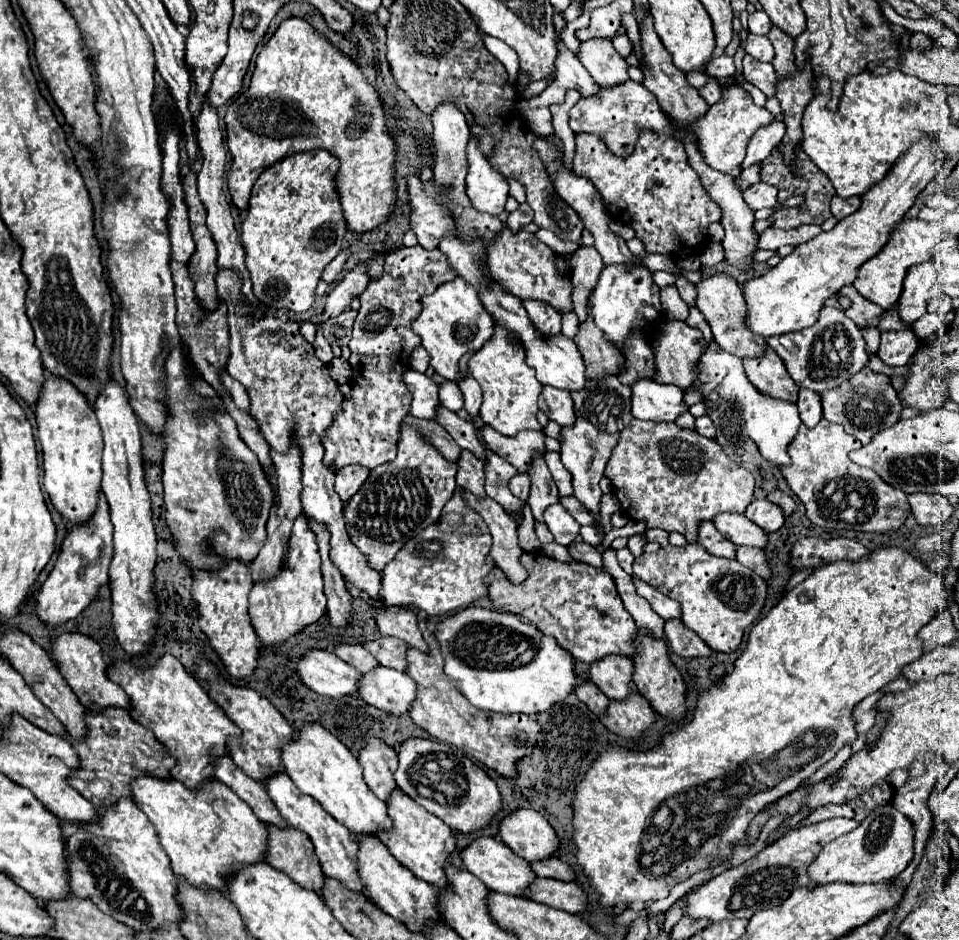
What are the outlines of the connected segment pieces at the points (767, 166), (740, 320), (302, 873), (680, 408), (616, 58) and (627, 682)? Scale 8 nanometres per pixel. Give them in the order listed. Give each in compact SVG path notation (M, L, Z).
M778 147L772 151L772 155L768 159L762 161L762 181L764 183L770 183L778 189L778 203L782 203L784 199L792 197L792 195L804 195L806 201L796 207L796 209L780 209L772 215L772 221L774 221L774 227L782 227L782 229L792 229L792 227L800 227L804 223L816 223L816 225L822 225L828 217L832 217L830 213L830 199L834 197L834 187L832 183L826 179L826 175L816 169L814 163L810 163L810 159L806 157L806 153L802 153L802 149L796 149L796 155L800 155L800 163L798 163L798 169L796 173L790 173L788 167L784 165L782 161L782 153L778 151Z
M714 275L710 279L702 279L700 283L696 283L696 289L698 289L696 307L704 315L704 319L708 321L708 325L710 325L710 329L714 333L714 341L724 351L728 351L730 355L736 355L740 359L754 359L754 357L764 355L764 351L768 349L768 343L766 343L764 337L748 331L744 295L740 291L740 285L732 277Z
M268 825L268 831L268 865L286 873L300 887L322 897L324 873L320 869L310 837L294 827L278 829L274 825Z
M640 379L632 385L632 415L644 421L676 421L688 411L682 397L684 391L680 387Z
M590 39L580 43L578 59L600 87L616 87L630 79L626 59L622 59L606 39Z
M608 655L592 663L590 669L590 679L610 701L620 701L628 697L628 693L632 691L632 675L634 663L622 655Z

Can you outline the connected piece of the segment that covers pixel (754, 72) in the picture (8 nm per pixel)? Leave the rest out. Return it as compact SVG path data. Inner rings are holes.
M744 55L744 77L746 81L750 81L752 85L756 85L766 97L774 97L776 87L772 87L772 83L776 83L776 75L770 63L762 63L752 59L750 55Z

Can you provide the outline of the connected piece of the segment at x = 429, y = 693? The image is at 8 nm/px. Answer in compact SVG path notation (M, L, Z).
M426 621L418 623L426 643L430 645L430 653L422 653L418 649L408 649L408 675L418 685L418 697L410 709L412 721L422 727L430 737L450 743L458 749L462 749L466 755L478 759L488 769L494 769L502 777L516 779L518 769L516 763L528 755L532 755L532 747L536 747L536 739L540 735L540 725L522 713L516 715L502 715L492 711L476 709L464 699L452 683L448 683L448 677L444 675L444 661L440 655L440 645L436 643L434 635L426 629Z

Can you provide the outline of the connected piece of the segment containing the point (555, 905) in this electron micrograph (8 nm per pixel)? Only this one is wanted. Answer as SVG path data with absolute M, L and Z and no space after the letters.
M538 877L530 885L530 891L526 895L532 901L544 903L552 909L564 909L566 913L572 913L572 915L586 913L588 909L588 895L580 889L578 883L564 883L556 879Z

